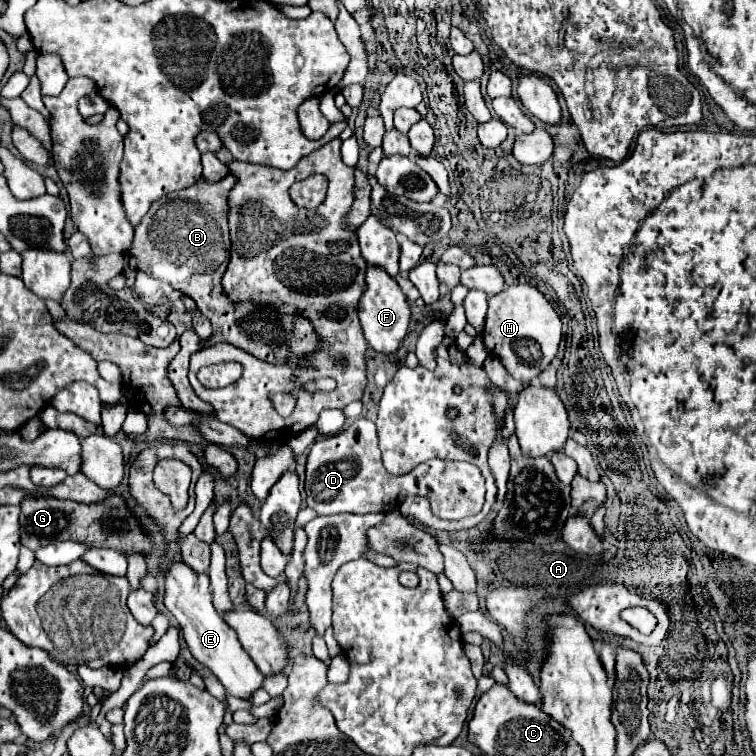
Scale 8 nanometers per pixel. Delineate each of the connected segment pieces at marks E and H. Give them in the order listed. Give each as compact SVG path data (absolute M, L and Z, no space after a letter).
M173 564L171 570L167 570L165 574L165 586L167 586L165 606L177 618L192 656L201 664L211 668L215 676L219 676L227 694L241 700L251 700L253 692L263 686L265 676L257 670L253 660L239 644L235 630L229 628L215 610L211 602L207 574L197 574L191 568L185 568L185 564Z
M529 284L507 286L489 298L483 342L485 348L503 362L513 378L529 382L537 378L555 358L561 342L561 318L537 288Z

